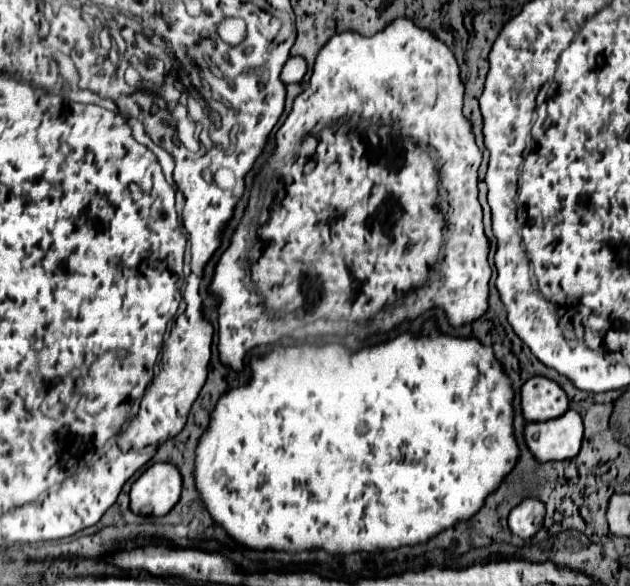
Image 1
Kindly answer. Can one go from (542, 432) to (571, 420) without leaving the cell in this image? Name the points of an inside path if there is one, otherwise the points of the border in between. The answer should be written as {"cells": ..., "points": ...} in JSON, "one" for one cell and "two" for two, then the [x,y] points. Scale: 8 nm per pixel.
{"cells":"one","points":[[556,429]]}

